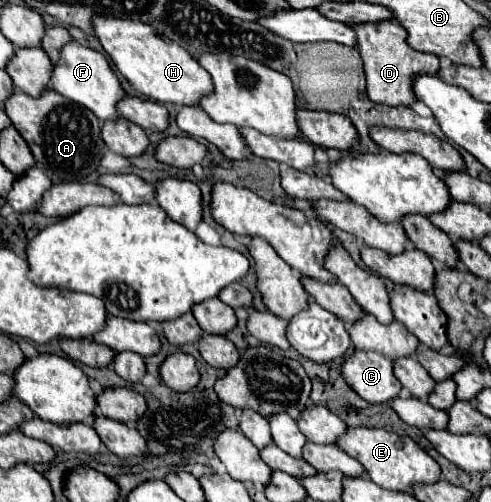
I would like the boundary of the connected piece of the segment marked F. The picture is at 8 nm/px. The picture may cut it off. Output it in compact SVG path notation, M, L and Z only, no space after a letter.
M77 42L65 44L61 48L59 60L53 64L49 84L61 96L89 108L99 120L115 120L119 116L119 112L115 110L115 104L119 102L119 98L125 96L125 90L121 88L121 82L111 70L105 56L87 46L81 46Z

